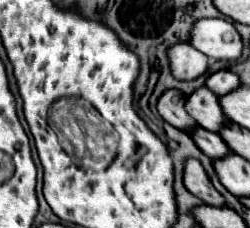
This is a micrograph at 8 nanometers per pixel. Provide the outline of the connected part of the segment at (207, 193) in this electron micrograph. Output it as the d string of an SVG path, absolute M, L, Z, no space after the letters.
M194 158L186 160L186 164L184 164L184 184L204 204L212 204L212 206L218 206L218 208L226 206L224 196L214 188L214 184L210 182L210 178L204 172L202 164L198 160L194 160Z

